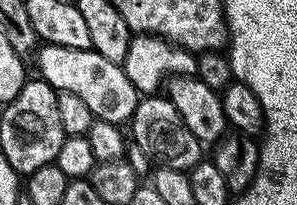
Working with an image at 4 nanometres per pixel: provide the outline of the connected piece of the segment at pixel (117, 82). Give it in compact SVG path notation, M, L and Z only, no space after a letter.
M42 43L36 51L36 66L41 71L38 72L40 79L47 81L58 92L76 94L91 109L91 114L96 119L111 122L118 126L124 125L124 120L125 123L132 121L137 109L139 93L135 90L135 86L131 86L131 78L127 78L124 67L115 62L107 62L107 58L103 58L103 54L94 52L90 47L72 48L71 46L55 46L54 44Z

